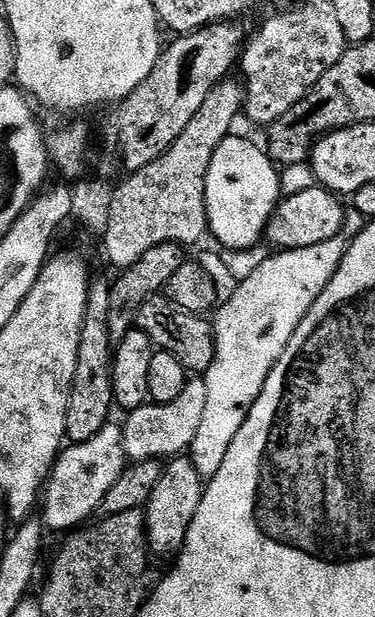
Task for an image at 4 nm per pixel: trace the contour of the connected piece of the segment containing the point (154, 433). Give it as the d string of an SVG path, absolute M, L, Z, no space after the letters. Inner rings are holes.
M187 380L180 399L173 403L156 405L147 403L133 410L130 417L122 425L124 435L124 451L131 462L157 461L173 459L189 450L192 439L196 439L196 431L200 428L200 418L204 416L204 406L208 404L208 387L205 380Z

